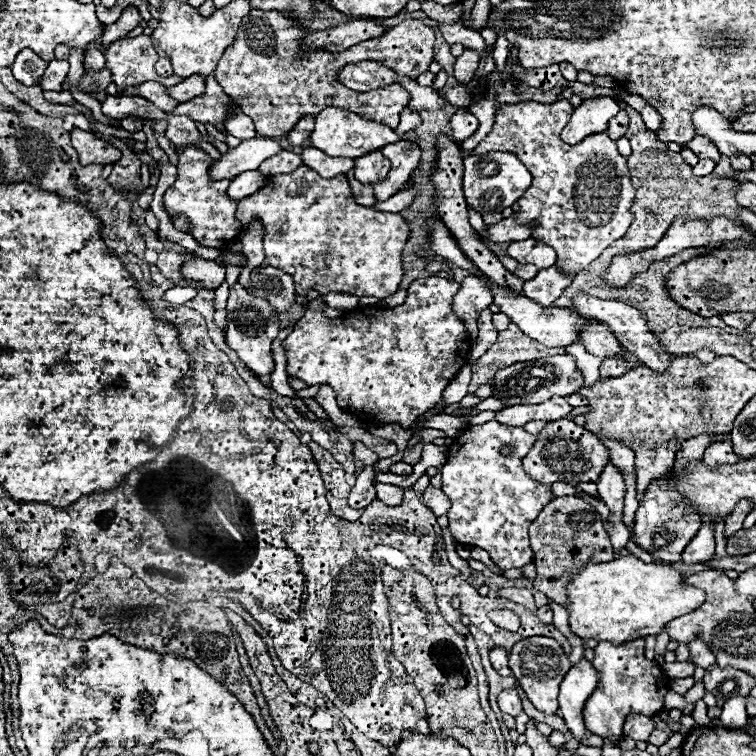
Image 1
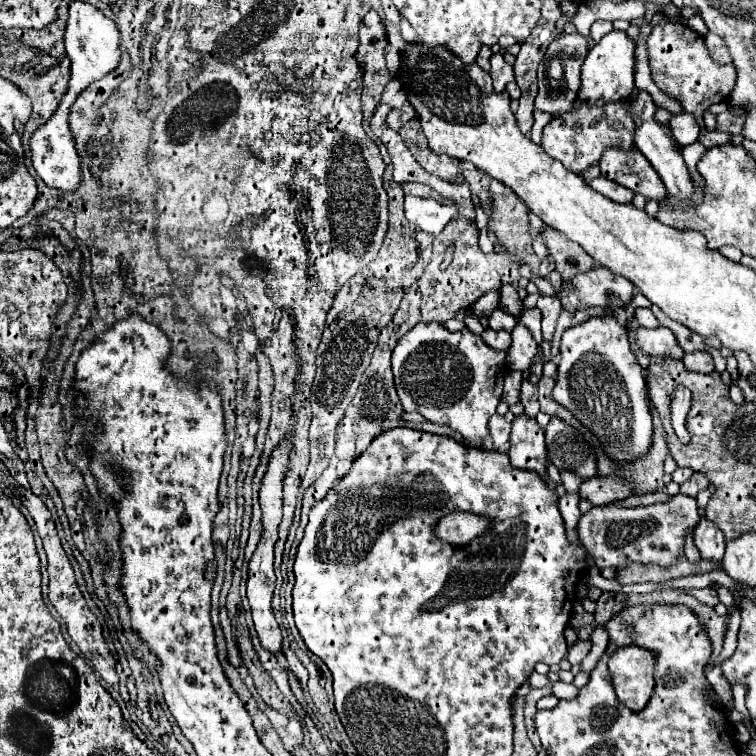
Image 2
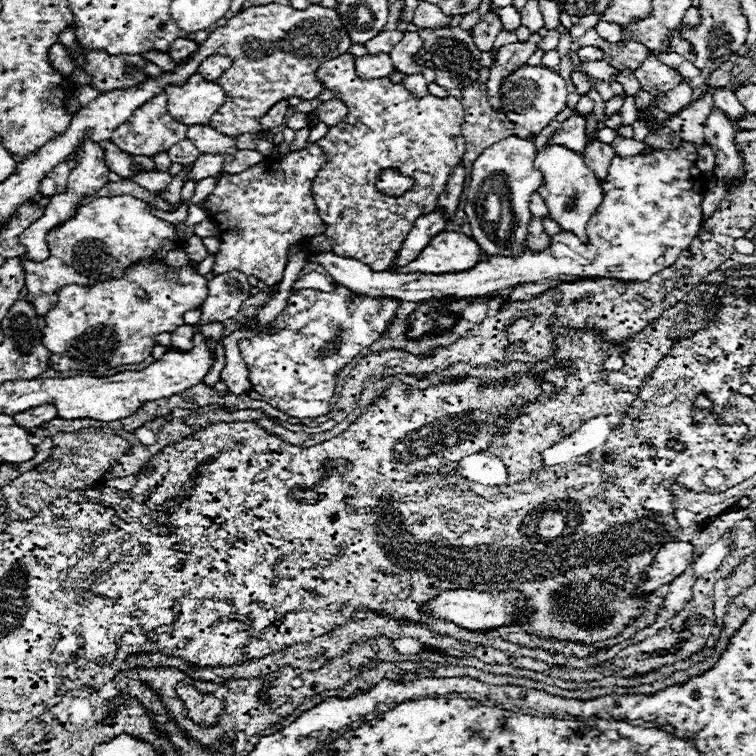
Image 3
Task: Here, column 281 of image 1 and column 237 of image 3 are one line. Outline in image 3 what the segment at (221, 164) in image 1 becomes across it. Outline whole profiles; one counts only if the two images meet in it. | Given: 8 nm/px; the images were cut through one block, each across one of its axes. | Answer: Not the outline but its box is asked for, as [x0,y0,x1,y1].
[188,126,236,154]

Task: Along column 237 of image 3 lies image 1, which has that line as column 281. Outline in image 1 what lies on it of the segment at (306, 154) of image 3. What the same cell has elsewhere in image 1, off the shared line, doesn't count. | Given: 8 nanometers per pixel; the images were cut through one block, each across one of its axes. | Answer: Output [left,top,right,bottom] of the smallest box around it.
[236,166,410,300]

